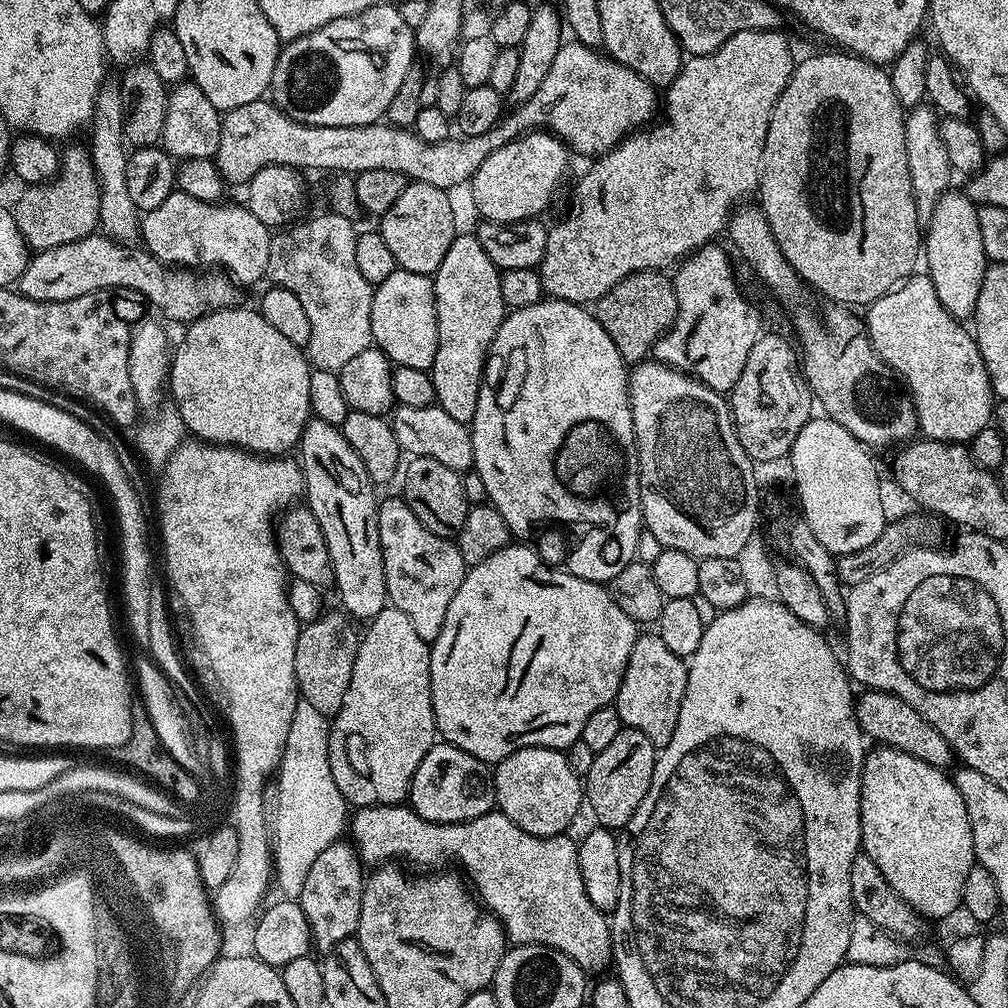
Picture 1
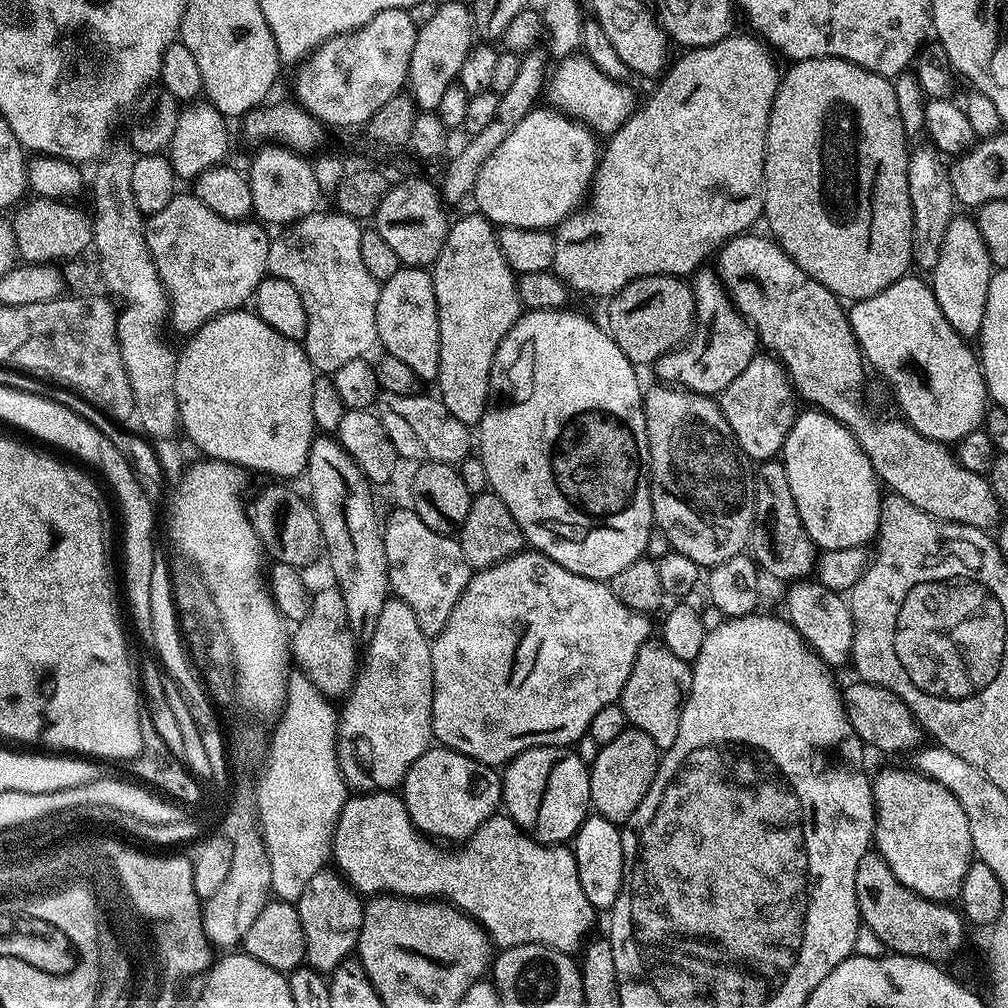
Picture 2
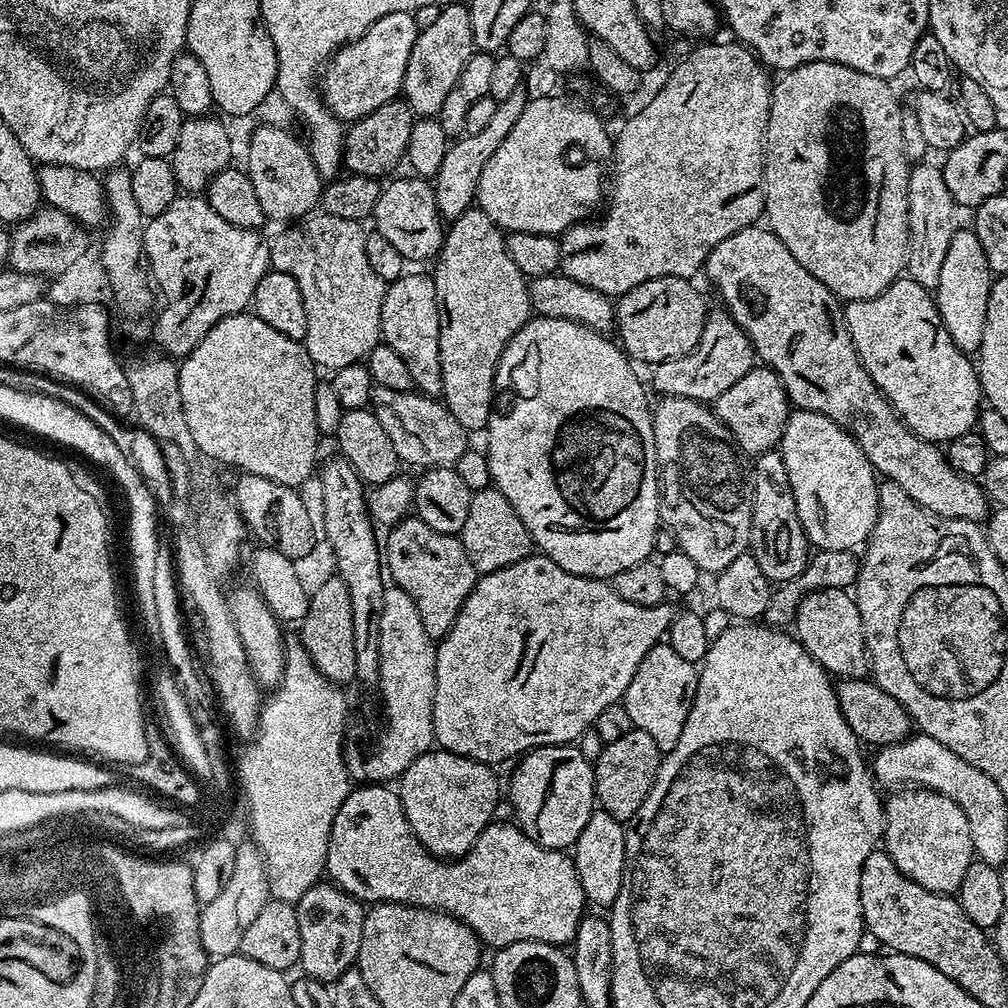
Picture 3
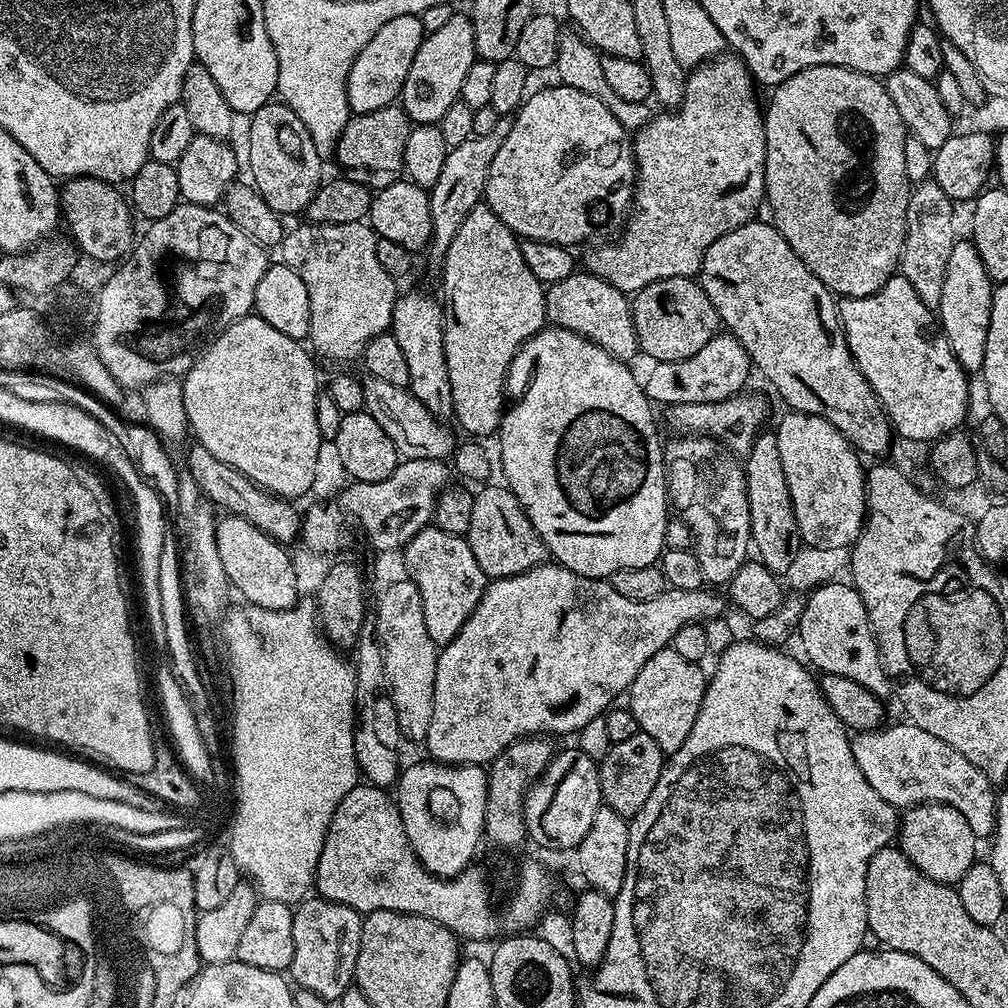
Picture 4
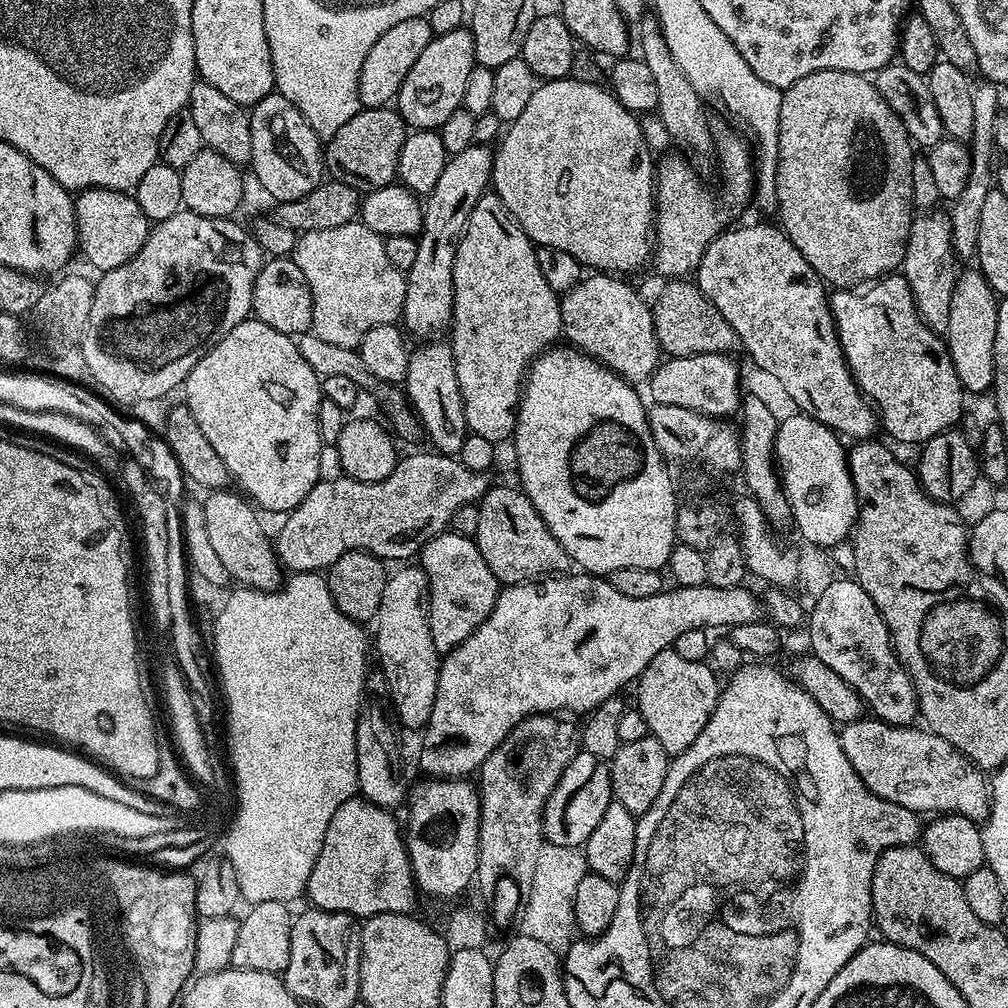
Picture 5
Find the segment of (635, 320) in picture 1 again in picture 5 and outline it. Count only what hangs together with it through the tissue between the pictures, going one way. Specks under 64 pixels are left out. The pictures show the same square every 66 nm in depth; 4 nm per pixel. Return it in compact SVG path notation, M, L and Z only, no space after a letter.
M674 278L665 284L667 285L659 294L656 304L654 300L652 306L656 337L663 353L669 357L696 356L699 353L729 355L741 349L740 339L733 326L693 281Z

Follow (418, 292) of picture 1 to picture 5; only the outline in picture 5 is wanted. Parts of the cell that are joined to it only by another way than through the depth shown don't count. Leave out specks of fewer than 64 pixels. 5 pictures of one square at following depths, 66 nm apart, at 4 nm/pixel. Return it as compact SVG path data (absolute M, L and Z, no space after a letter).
M432 338L421 348L413 347L410 352L410 366L406 370L402 388L416 417L420 419L423 435L433 449L445 456L456 456L462 450L462 442L468 432L466 414L462 406L462 394L458 390L458 374L454 374L454 354L451 343Z

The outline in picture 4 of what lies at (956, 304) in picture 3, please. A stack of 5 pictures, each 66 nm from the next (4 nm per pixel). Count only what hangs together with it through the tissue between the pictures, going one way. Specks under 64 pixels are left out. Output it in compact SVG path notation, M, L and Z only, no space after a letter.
M957 239L946 265L945 282L938 305L938 324L950 342L950 350L954 350L954 358L958 358L969 374L979 373L984 366L993 291L994 281L986 274L986 266L982 266L982 258L978 258L978 250L972 245L971 239Z

